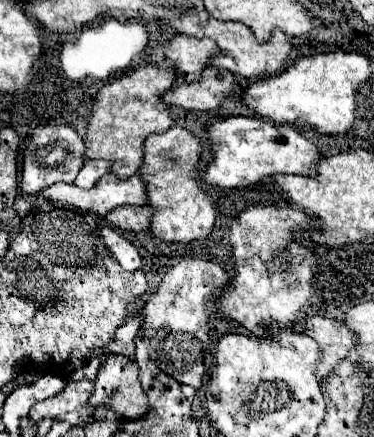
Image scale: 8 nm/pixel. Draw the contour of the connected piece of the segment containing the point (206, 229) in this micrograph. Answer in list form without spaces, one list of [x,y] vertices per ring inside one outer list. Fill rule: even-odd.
[[[172,126],[166,132],[160,134],[150,134],[146,138],[146,146],[144,146],[144,166],[140,170],[140,178],[146,182],[148,186],[148,202],[152,204],[152,208],[156,210],[152,216],[152,234],[164,242],[192,242],[198,238],[206,238],[210,236],[212,228],[214,228],[214,220],[216,220],[216,210],[210,202],[210,198],[206,196],[206,192],[200,188],[200,174],[198,174],[198,166],[202,164],[202,142],[196,134],[192,134],[190,130],[182,128],[182,126]]]

